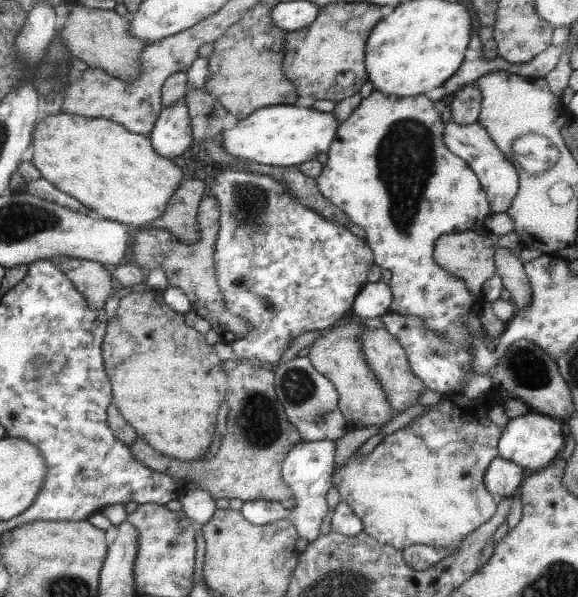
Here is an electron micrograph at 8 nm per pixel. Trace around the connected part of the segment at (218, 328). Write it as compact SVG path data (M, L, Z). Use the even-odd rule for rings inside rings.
M205 193L197 208L200 237L197 242L183 244L165 228L139 228L133 230L128 242L131 260L145 273L153 268L161 268L168 288L181 289L189 299L190 310L209 322L210 332L215 333L223 342L231 345L244 337L248 326L239 316L231 314L225 308L220 290L216 283L216 271L213 264L214 242L218 231L219 207L215 199Z

